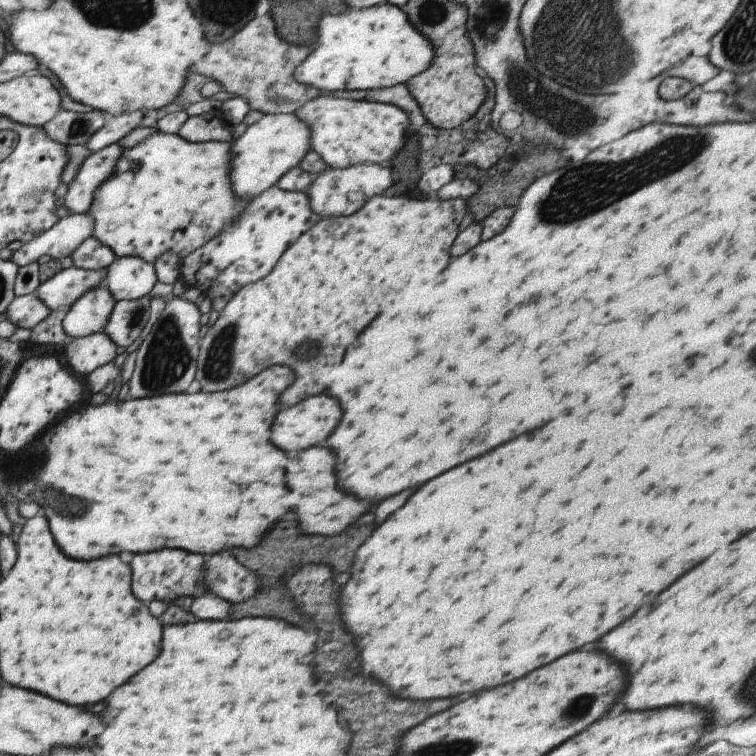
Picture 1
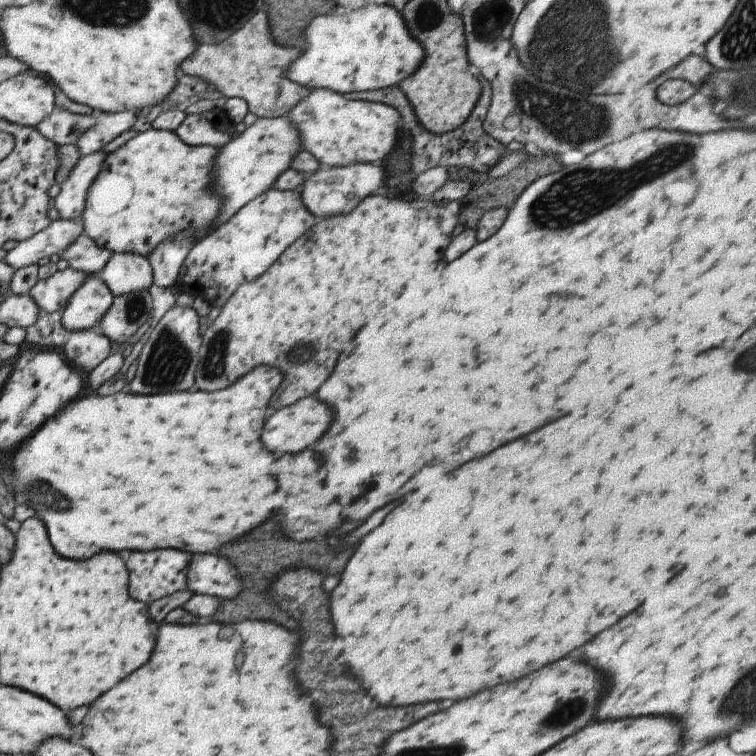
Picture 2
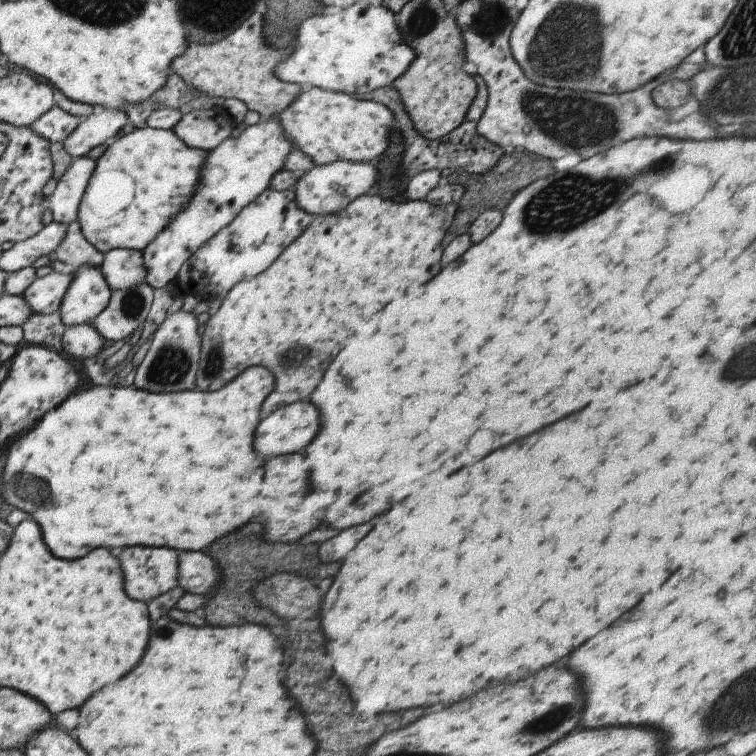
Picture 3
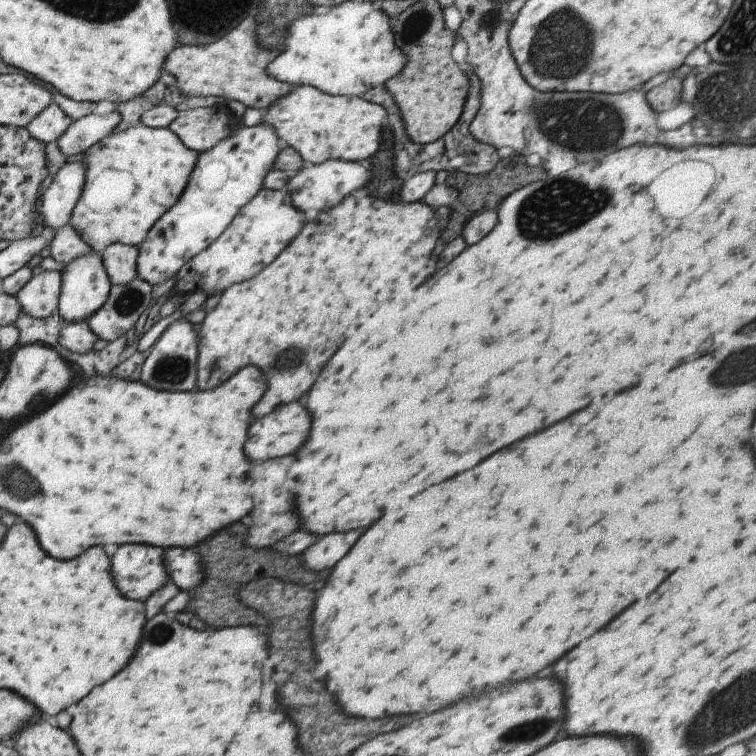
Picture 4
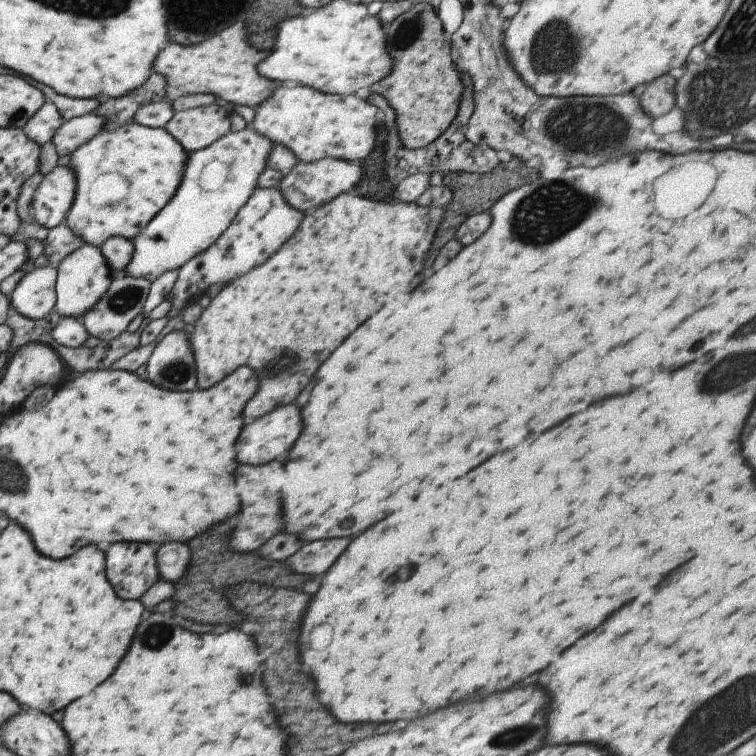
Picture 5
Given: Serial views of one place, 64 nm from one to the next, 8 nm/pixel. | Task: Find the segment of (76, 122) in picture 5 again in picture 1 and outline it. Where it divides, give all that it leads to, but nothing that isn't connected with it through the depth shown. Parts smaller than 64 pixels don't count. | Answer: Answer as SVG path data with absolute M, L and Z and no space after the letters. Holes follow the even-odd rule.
M137 110L137 112L131 112L131 114L105 116L105 118L107 118L107 122L103 124L103 128L97 130L97 132L89 138L89 142L85 144L91 154L95 154L95 152L99 152L99 150L103 150L103 148L107 148L107 146L111 146L111 144L117 144L117 142L119 142L123 136L127 136L131 130L139 128L141 122L143 122L143 118L145 118L145 114Z

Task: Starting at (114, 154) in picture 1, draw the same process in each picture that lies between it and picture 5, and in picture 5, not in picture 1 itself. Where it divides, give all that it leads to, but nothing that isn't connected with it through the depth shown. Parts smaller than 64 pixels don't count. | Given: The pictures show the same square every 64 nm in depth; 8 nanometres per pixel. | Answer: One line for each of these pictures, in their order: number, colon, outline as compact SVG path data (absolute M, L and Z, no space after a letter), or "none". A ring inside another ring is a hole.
2: M95 152L89 156L83 156L75 168L71 170L69 178L55 188L51 206L57 208L61 220L79 220L85 212L85 200L91 184L103 170L103 164L107 160L107 152Z
3: M73 158L67 172L57 184L51 184L45 198L45 210L51 210L53 222L73 224L77 220L79 204L85 194L85 188L95 172L97 160L91 158Z
4: M69 162L57 170L53 180L49 178L39 194L37 214L41 214L45 228L57 230L69 226L69 216L83 188L85 164Z
5: M57 166L43 176L31 198L31 212L35 224L55 228L65 224L65 214L75 196L75 174L67 166Z

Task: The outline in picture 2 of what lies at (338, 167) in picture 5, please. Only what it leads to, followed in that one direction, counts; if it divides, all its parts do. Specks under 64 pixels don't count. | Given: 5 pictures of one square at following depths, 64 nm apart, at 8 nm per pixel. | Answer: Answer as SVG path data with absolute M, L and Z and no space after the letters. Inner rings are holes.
M321 164L319 170L305 180L299 192L301 192L305 208L317 220L321 220L323 216L349 214L353 208L361 204L361 200L365 200L371 194L379 194L383 190L383 182L385 182L385 174L383 174L381 164L349 164L341 168L339 166L329 168Z

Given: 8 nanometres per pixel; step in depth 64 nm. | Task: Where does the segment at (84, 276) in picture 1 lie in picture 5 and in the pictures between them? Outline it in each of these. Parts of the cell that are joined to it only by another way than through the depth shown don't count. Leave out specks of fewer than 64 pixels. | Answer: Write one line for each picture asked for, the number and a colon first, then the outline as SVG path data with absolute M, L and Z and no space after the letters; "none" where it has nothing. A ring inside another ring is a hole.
2: M71 268L63 272L55 270L55 274L51 274L47 280L37 282L29 290L29 296L35 300L41 312L51 314L51 312L63 310L71 300L71 296L75 294L75 290L79 290L87 278L89 276L85 272L77 272Z
3: M51 272L43 278L37 278L23 292L25 302L31 306L33 314L53 314L61 308L61 300L67 294L69 284L73 282L73 274Z
4: M41 272L15 294L21 314L29 318L47 318L57 310L61 272Z
5: M47 264L43 268L33 268L31 272L25 272L9 294L11 310L29 320L41 320L43 316L51 314L57 302L55 280L57 268L51 268Z

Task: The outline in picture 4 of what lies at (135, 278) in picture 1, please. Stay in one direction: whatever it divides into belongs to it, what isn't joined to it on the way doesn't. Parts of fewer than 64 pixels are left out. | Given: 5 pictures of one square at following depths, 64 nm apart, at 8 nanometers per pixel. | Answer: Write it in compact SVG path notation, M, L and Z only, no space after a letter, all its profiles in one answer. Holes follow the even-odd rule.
M113 242L105 246L101 252L103 268L109 278L109 284L127 284L129 280L137 278L135 274L135 260L137 260L137 248L125 246L119 242Z

